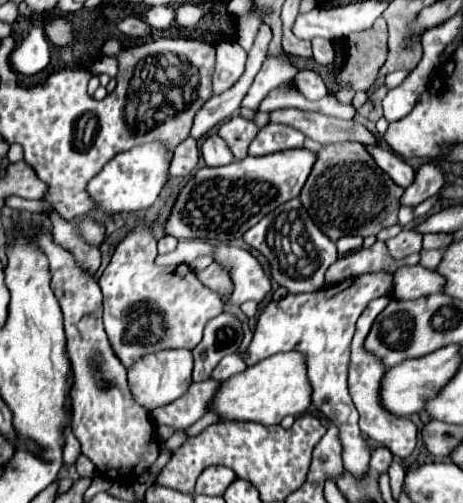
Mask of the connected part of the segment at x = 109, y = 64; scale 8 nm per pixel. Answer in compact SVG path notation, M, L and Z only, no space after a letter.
M102 57L100 61L96 61L90 69L92 73L108 73L110 77L116 77L118 73L118 61L112 57Z

